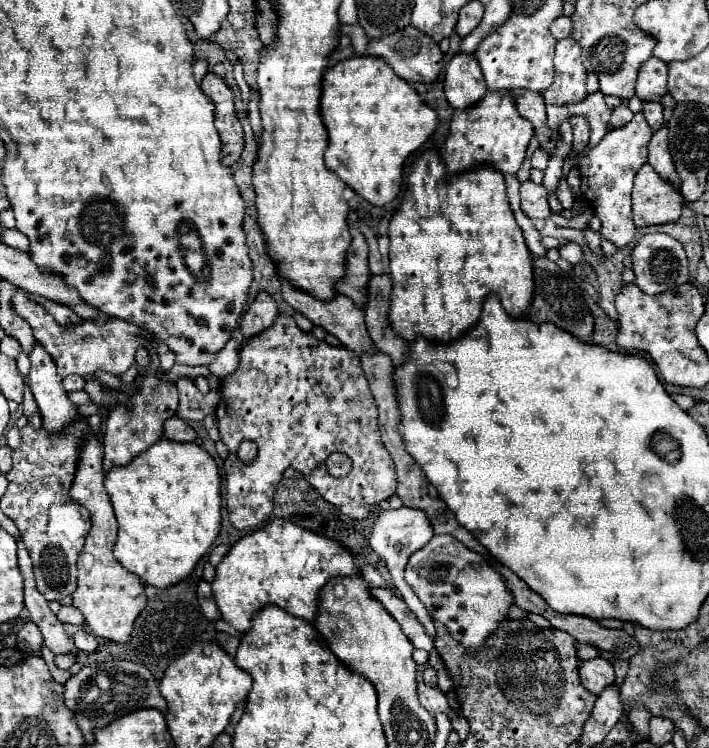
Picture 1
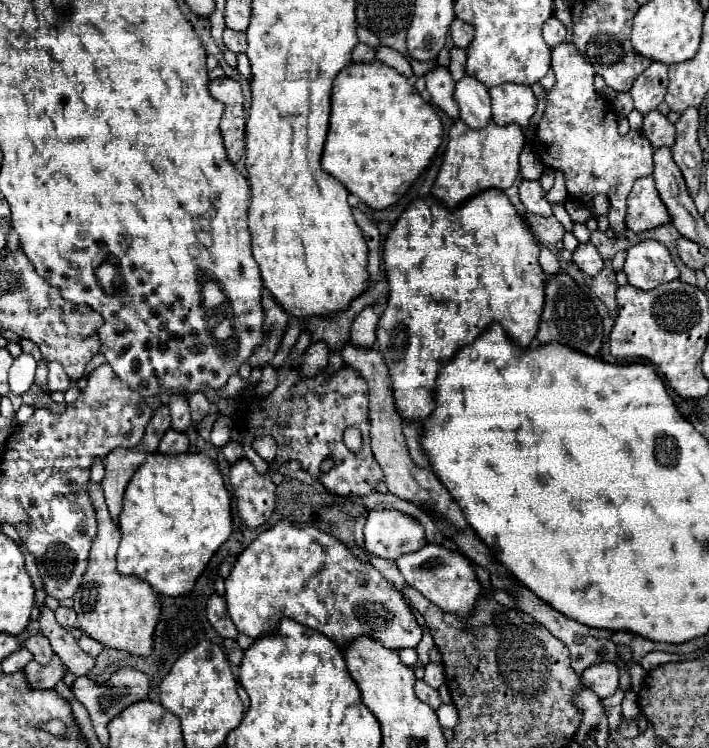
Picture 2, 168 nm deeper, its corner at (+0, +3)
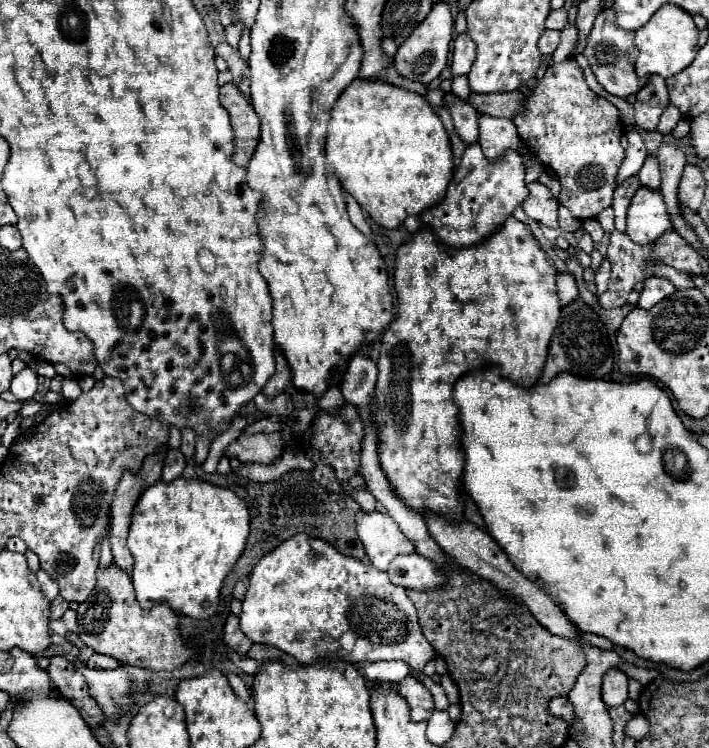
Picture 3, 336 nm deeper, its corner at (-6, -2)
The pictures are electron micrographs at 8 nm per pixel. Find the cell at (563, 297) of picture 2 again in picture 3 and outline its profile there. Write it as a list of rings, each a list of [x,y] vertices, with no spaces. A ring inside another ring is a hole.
[[[581,299],[573,301],[561,311],[561,319],[549,347],[547,365],[539,381],[549,383],[559,373],[571,373],[571,375],[589,377],[589,379],[605,379],[611,373],[611,369],[613,369],[613,351],[611,351],[609,335],[603,321]]]

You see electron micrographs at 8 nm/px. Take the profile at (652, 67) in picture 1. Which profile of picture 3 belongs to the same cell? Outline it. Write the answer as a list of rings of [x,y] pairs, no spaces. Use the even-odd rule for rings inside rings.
[[[651,75],[649,83],[637,93],[635,101],[637,127],[645,131],[655,131],[659,117],[667,105],[669,105],[669,93],[665,87],[665,79],[659,75]]]

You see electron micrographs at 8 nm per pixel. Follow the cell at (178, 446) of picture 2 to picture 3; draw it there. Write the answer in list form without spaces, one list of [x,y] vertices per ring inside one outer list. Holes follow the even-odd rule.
[[[169,449],[167,455],[165,455],[165,461],[163,461],[163,477],[161,479],[165,483],[169,483],[169,481],[181,477],[183,469],[185,469],[185,457],[183,457],[183,453]]]

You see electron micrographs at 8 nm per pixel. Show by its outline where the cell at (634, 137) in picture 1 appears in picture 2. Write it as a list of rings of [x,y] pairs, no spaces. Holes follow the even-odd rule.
[[[561,42],[553,48],[553,72],[555,86],[547,92],[547,108],[537,128],[535,148],[549,168],[565,172],[567,192],[577,200],[591,202],[597,194],[607,194],[611,202],[609,228],[617,238],[625,238],[627,196],[633,180],[653,172],[653,146],[641,130],[629,130],[625,136],[617,132],[615,112],[593,88],[593,66],[585,62],[571,42]]]

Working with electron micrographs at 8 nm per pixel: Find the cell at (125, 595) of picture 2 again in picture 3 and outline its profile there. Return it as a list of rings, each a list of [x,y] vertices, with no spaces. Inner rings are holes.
[[[117,565],[107,569],[99,567],[95,591],[91,591],[87,601],[77,609],[77,625],[83,645],[125,665],[145,667],[151,671],[173,671],[193,655],[191,645],[181,639],[177,613],[167,605],[155,605],[149,611],[143,611],[135,599],[129,575],[119,571]]]

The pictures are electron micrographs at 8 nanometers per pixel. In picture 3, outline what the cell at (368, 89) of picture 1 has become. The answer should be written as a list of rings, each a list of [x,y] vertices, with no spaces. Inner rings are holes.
[[[355,79],[337,99],[329,121],[327,161],[337,173],[343,189],[351,193],[361,209],[385,229],[397,229],[407,215],[419,215],[427,207],[439,203],[453,179],[453,151],[449,135],[433,107],[425,97],[379,79]]]

